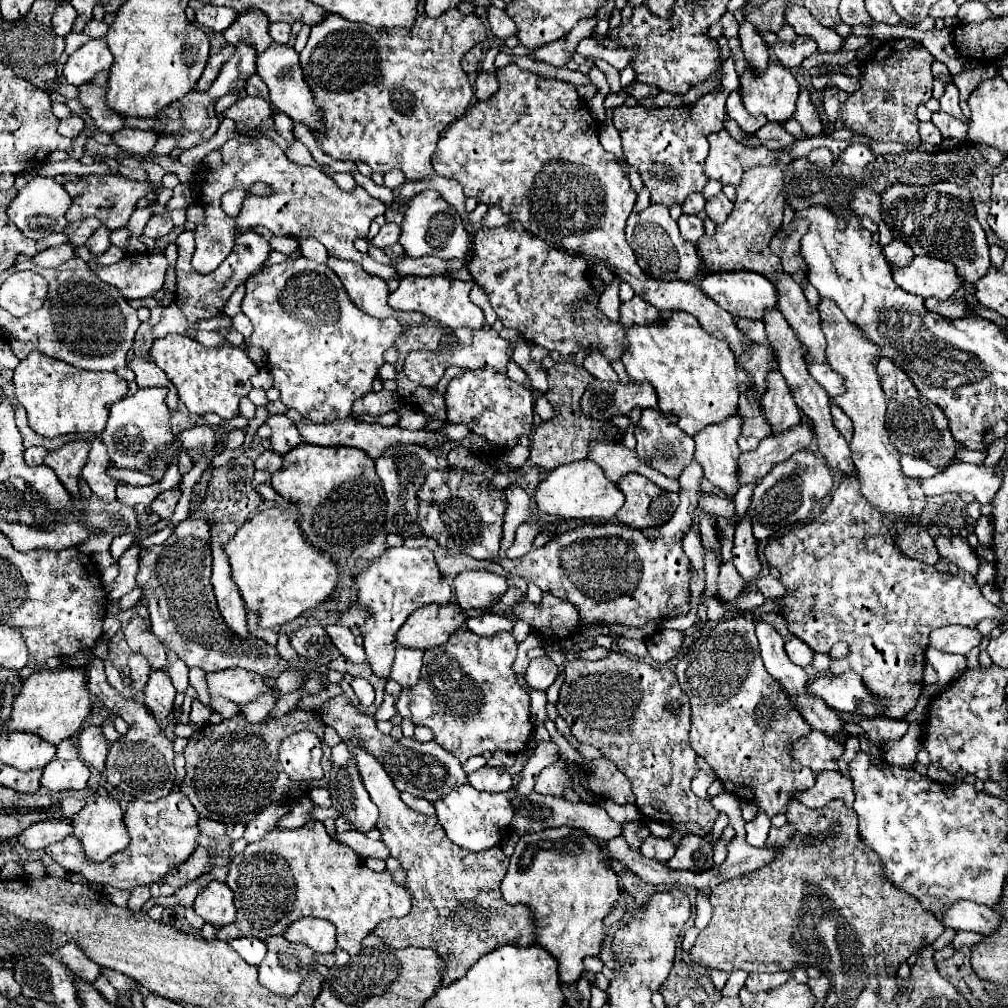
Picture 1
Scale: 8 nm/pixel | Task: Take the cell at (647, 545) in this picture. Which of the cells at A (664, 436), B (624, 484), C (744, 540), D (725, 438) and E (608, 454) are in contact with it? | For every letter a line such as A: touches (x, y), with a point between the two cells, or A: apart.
A: touches (684, 469)
B: touches (653, 526)
C: apart
D: touches (700, 467)
E: touches (680, 485)

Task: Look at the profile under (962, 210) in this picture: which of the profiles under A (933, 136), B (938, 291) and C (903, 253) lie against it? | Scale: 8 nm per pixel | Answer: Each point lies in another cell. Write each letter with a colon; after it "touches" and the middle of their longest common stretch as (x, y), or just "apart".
A: apart
B: touches (945, 260)
C: touches (906, 244)

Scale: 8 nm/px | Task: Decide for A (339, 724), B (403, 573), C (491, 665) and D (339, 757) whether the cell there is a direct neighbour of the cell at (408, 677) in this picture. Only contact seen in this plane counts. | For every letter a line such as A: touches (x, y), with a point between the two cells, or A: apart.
A: apart
B: touches (392, 663)
C: touches (419, 672)
D: apart

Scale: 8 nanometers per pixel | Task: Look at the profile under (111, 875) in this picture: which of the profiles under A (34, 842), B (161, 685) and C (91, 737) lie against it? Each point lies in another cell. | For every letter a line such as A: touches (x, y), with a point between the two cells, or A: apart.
A: touches (58, 841)
B: apart
C: apart

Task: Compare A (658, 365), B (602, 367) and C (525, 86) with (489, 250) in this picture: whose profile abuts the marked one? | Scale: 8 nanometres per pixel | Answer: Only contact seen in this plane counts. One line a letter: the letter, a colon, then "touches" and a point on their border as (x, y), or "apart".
A: touches (626, 342)
B: touches (601, 353)
C: touches (551, 244)

